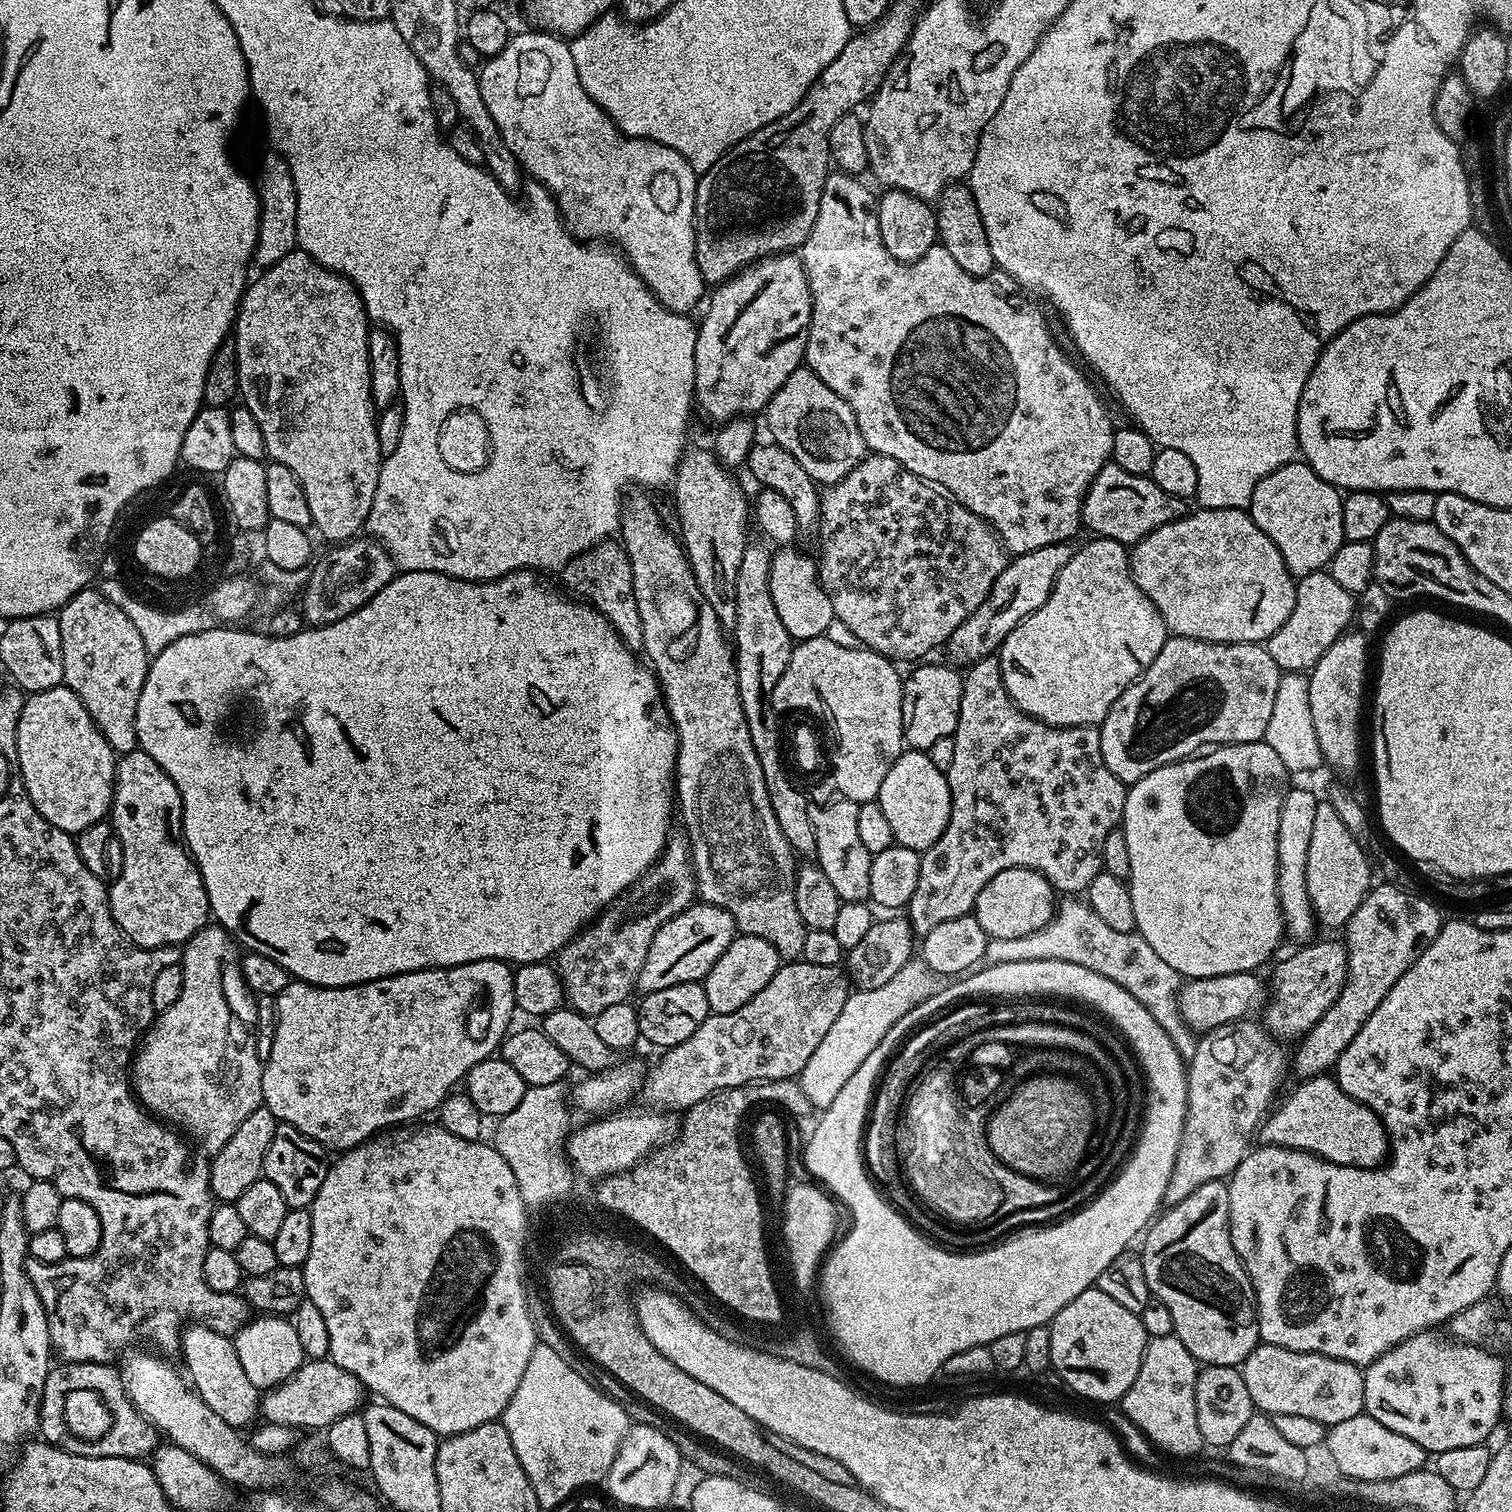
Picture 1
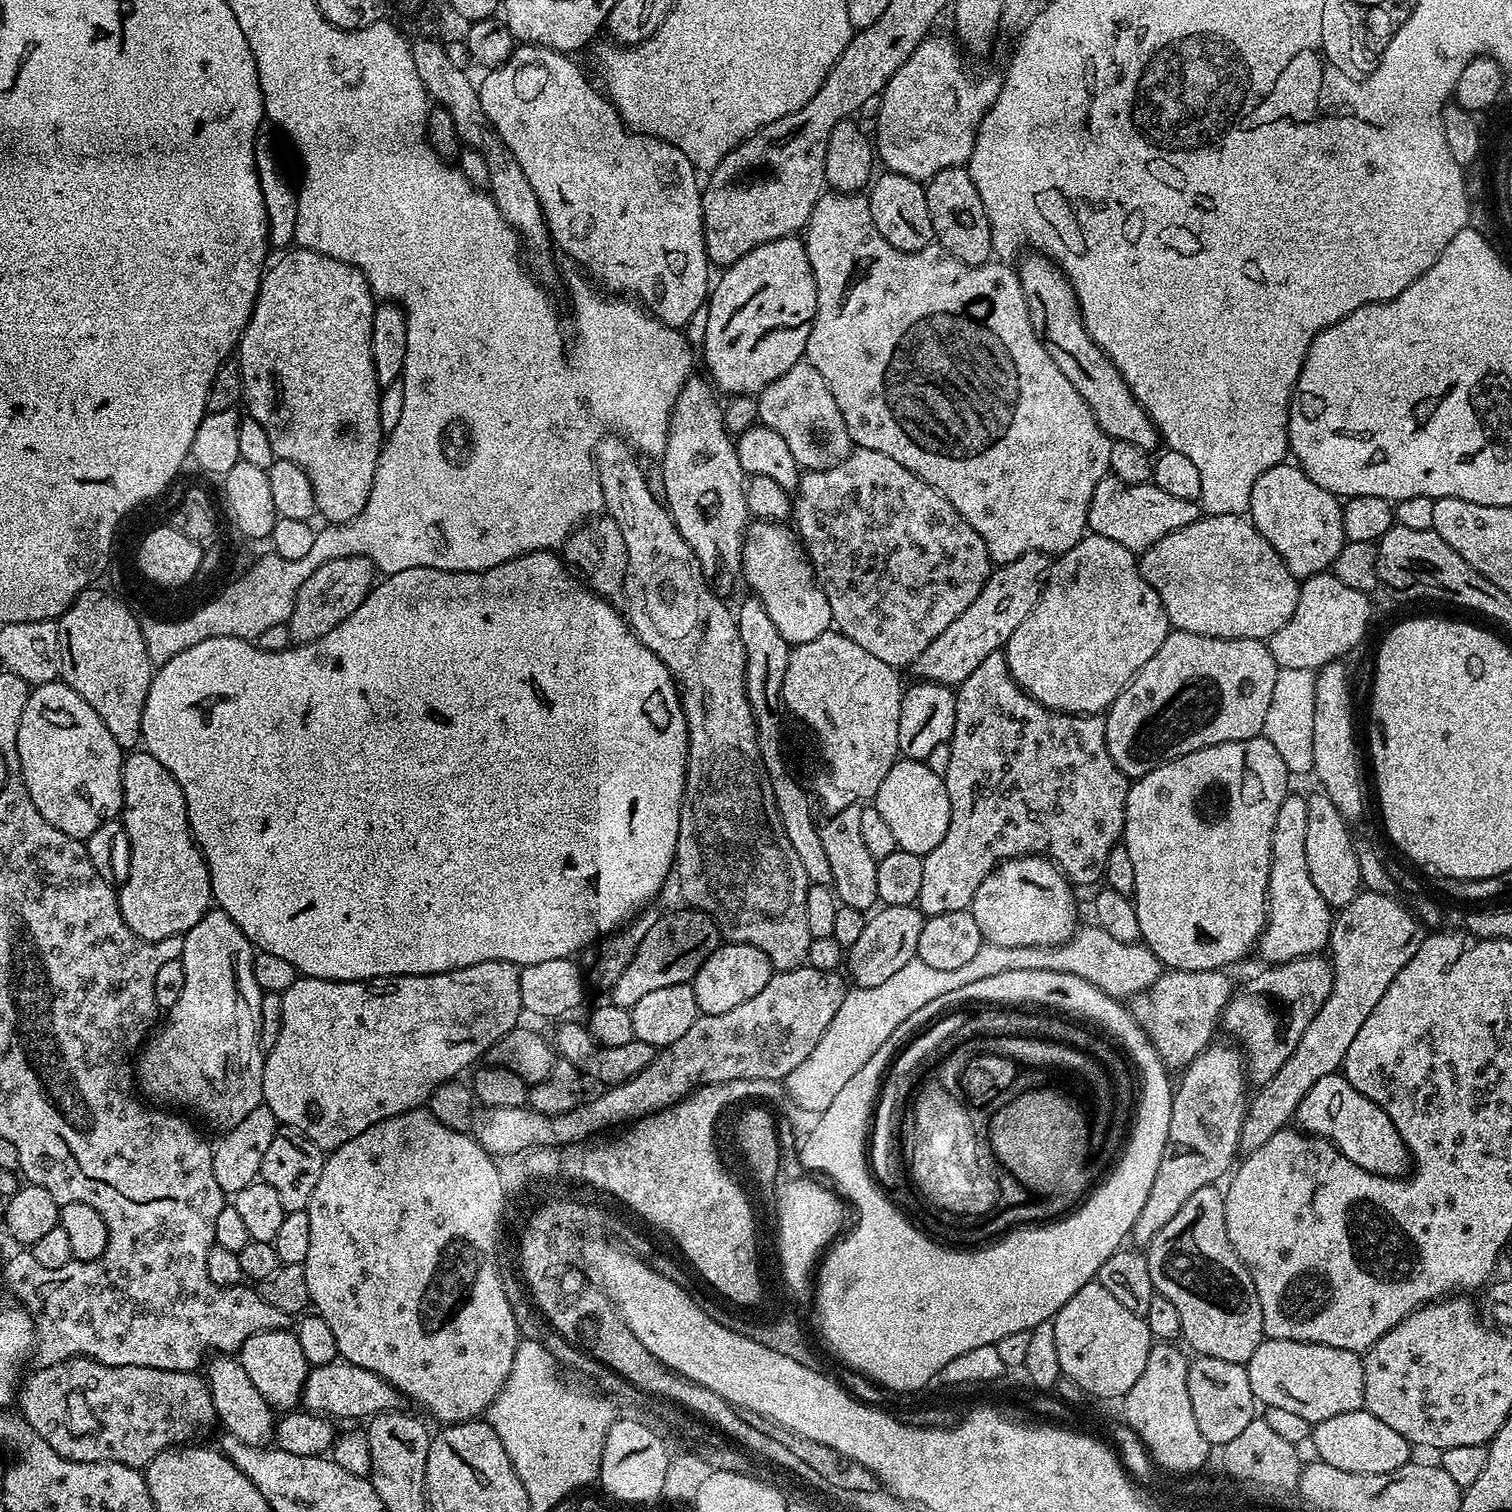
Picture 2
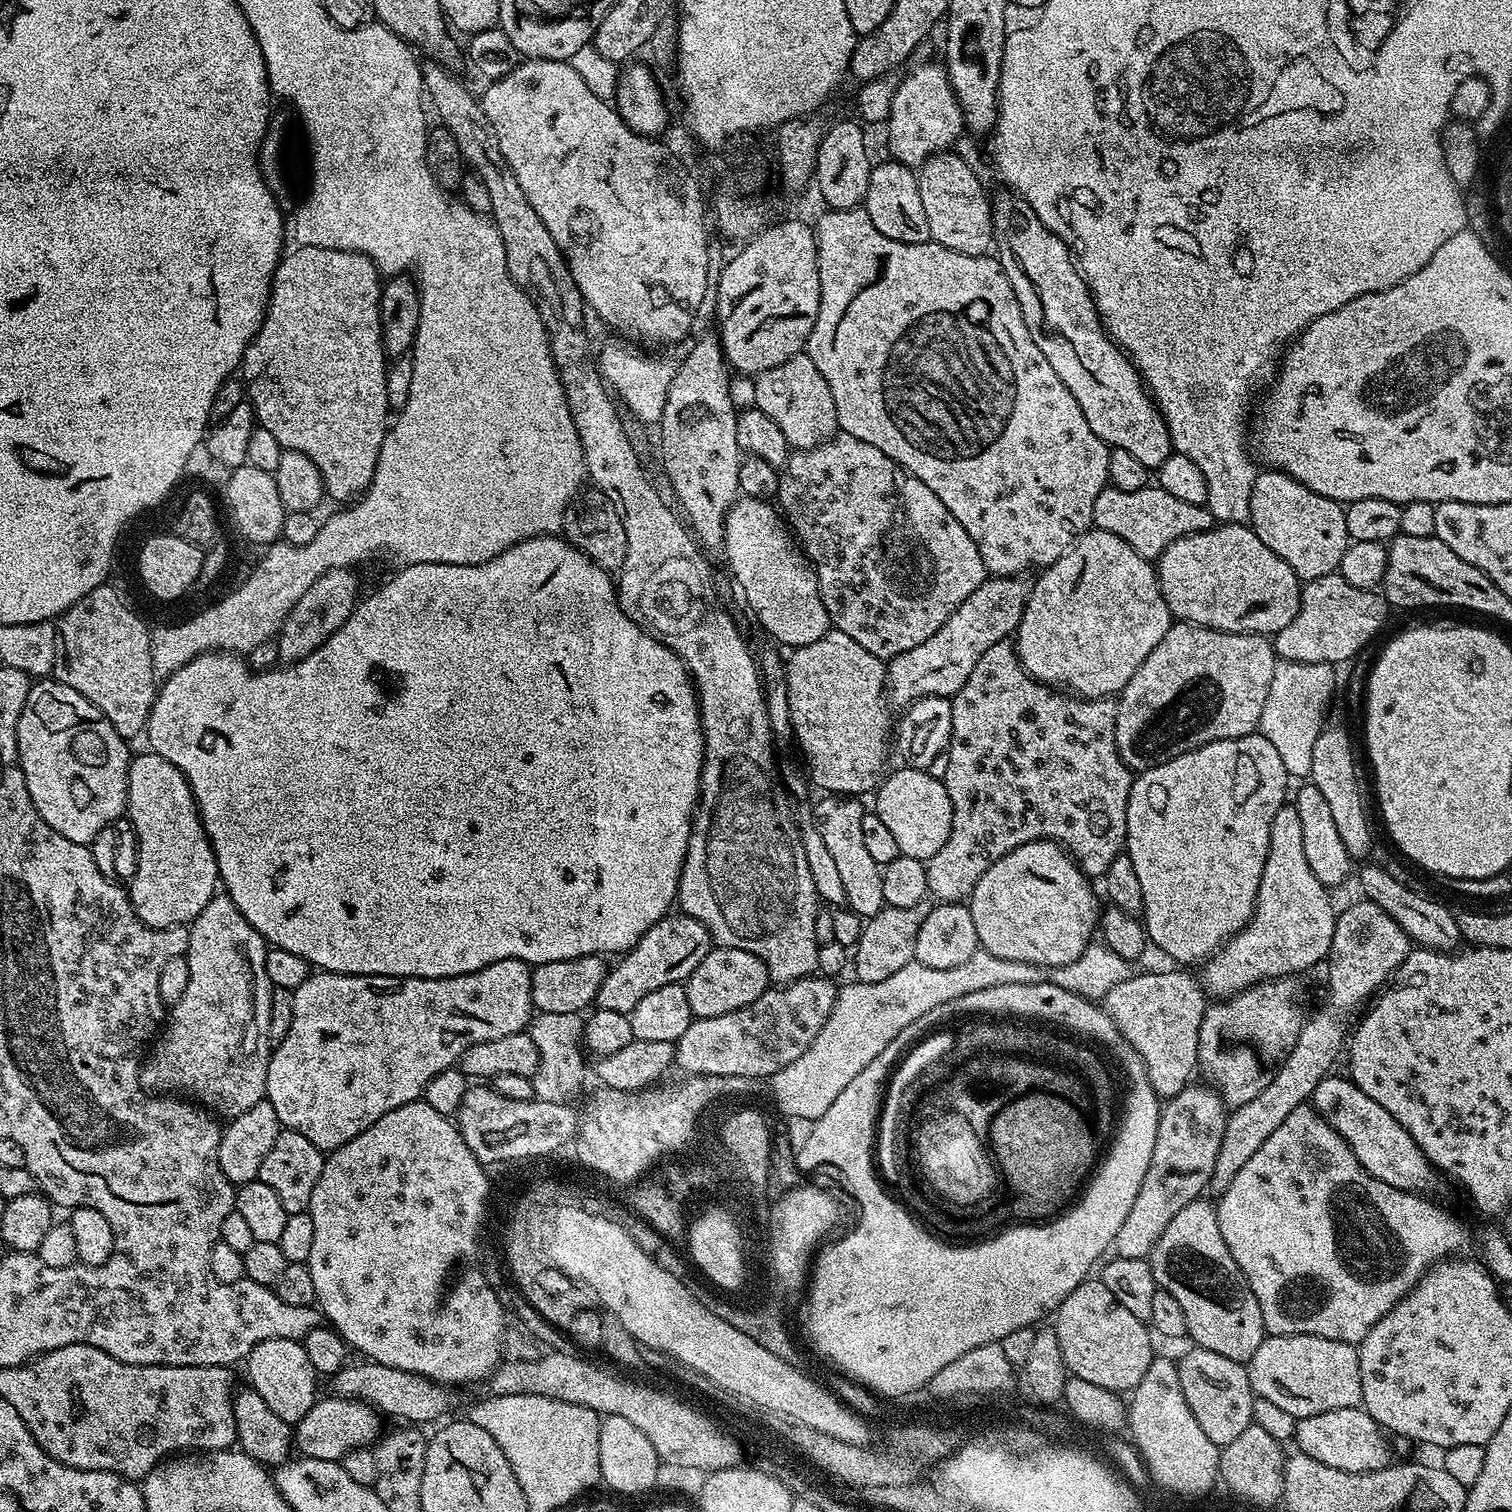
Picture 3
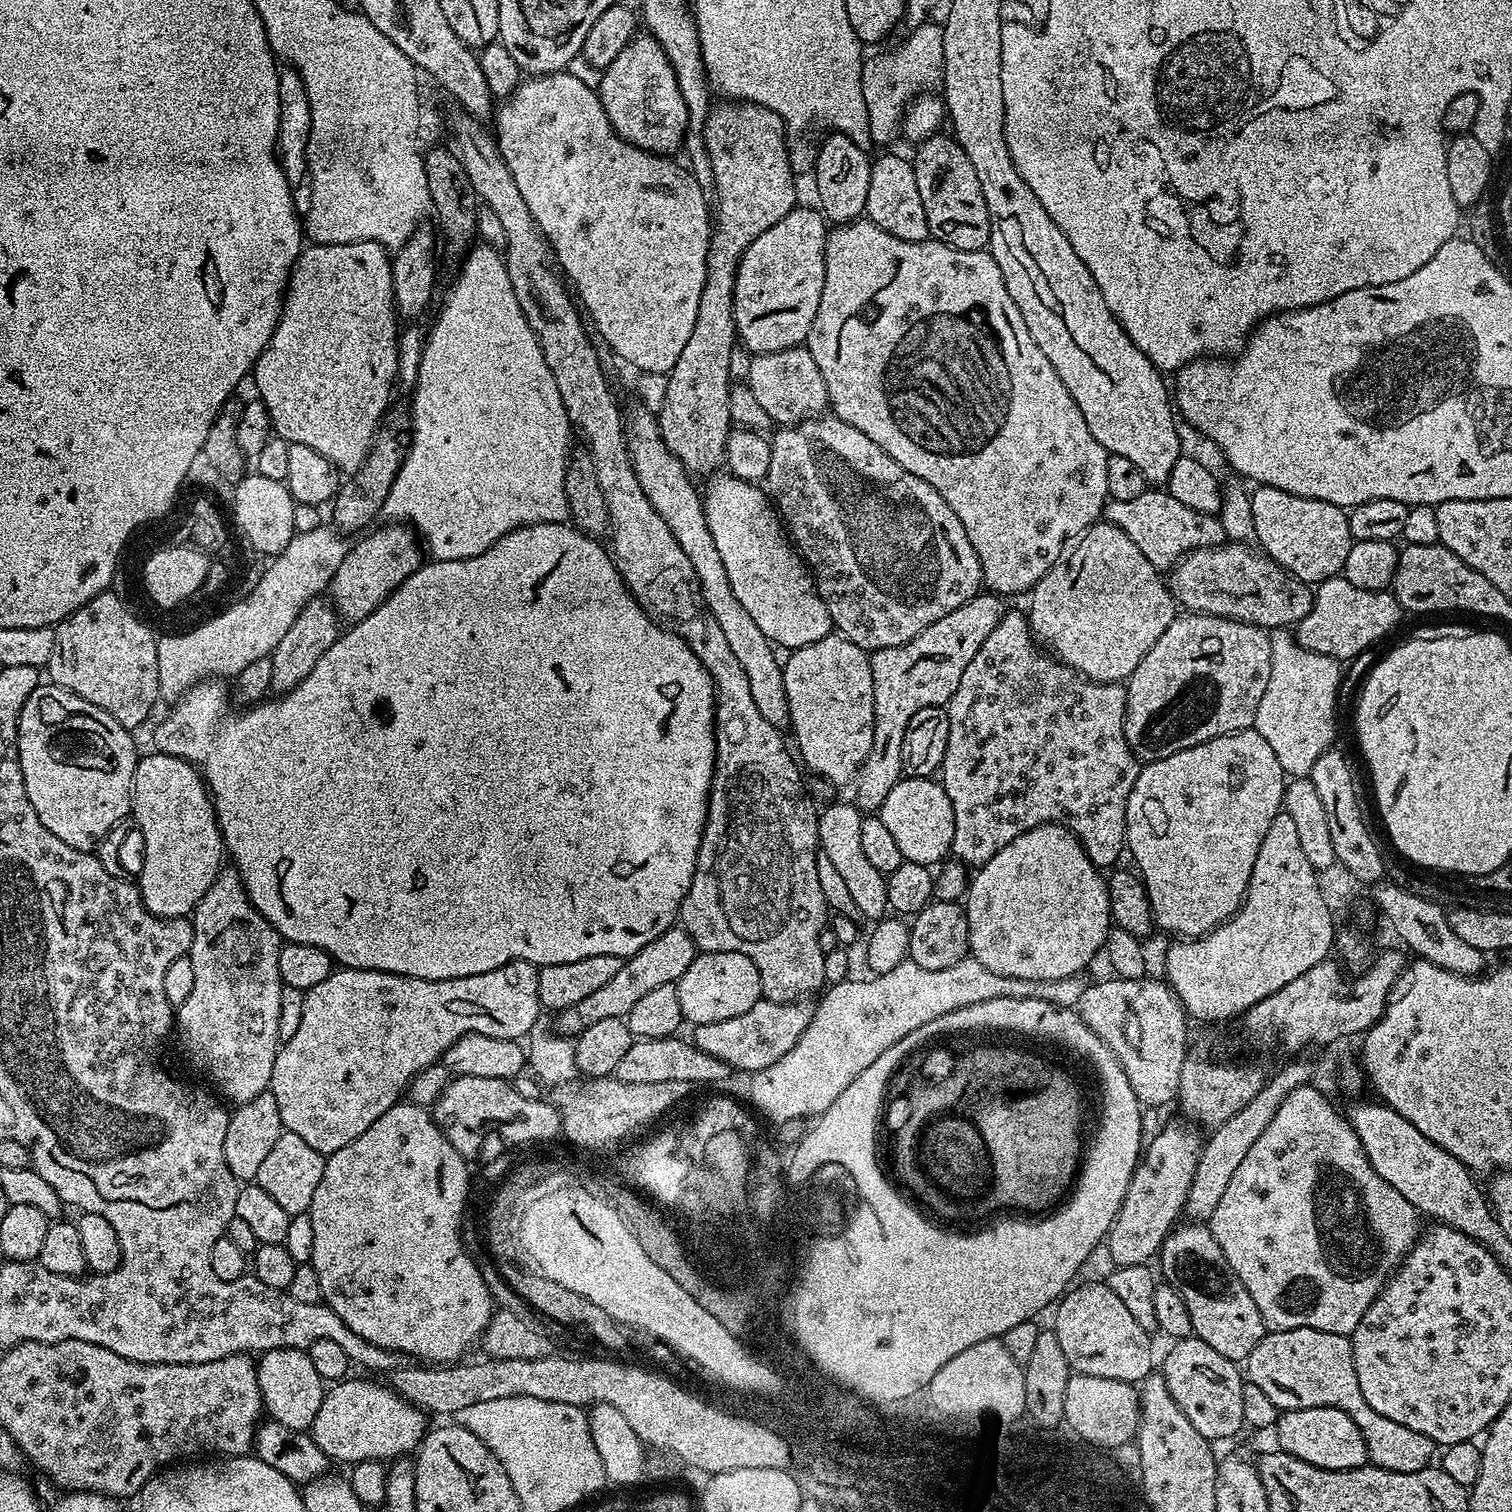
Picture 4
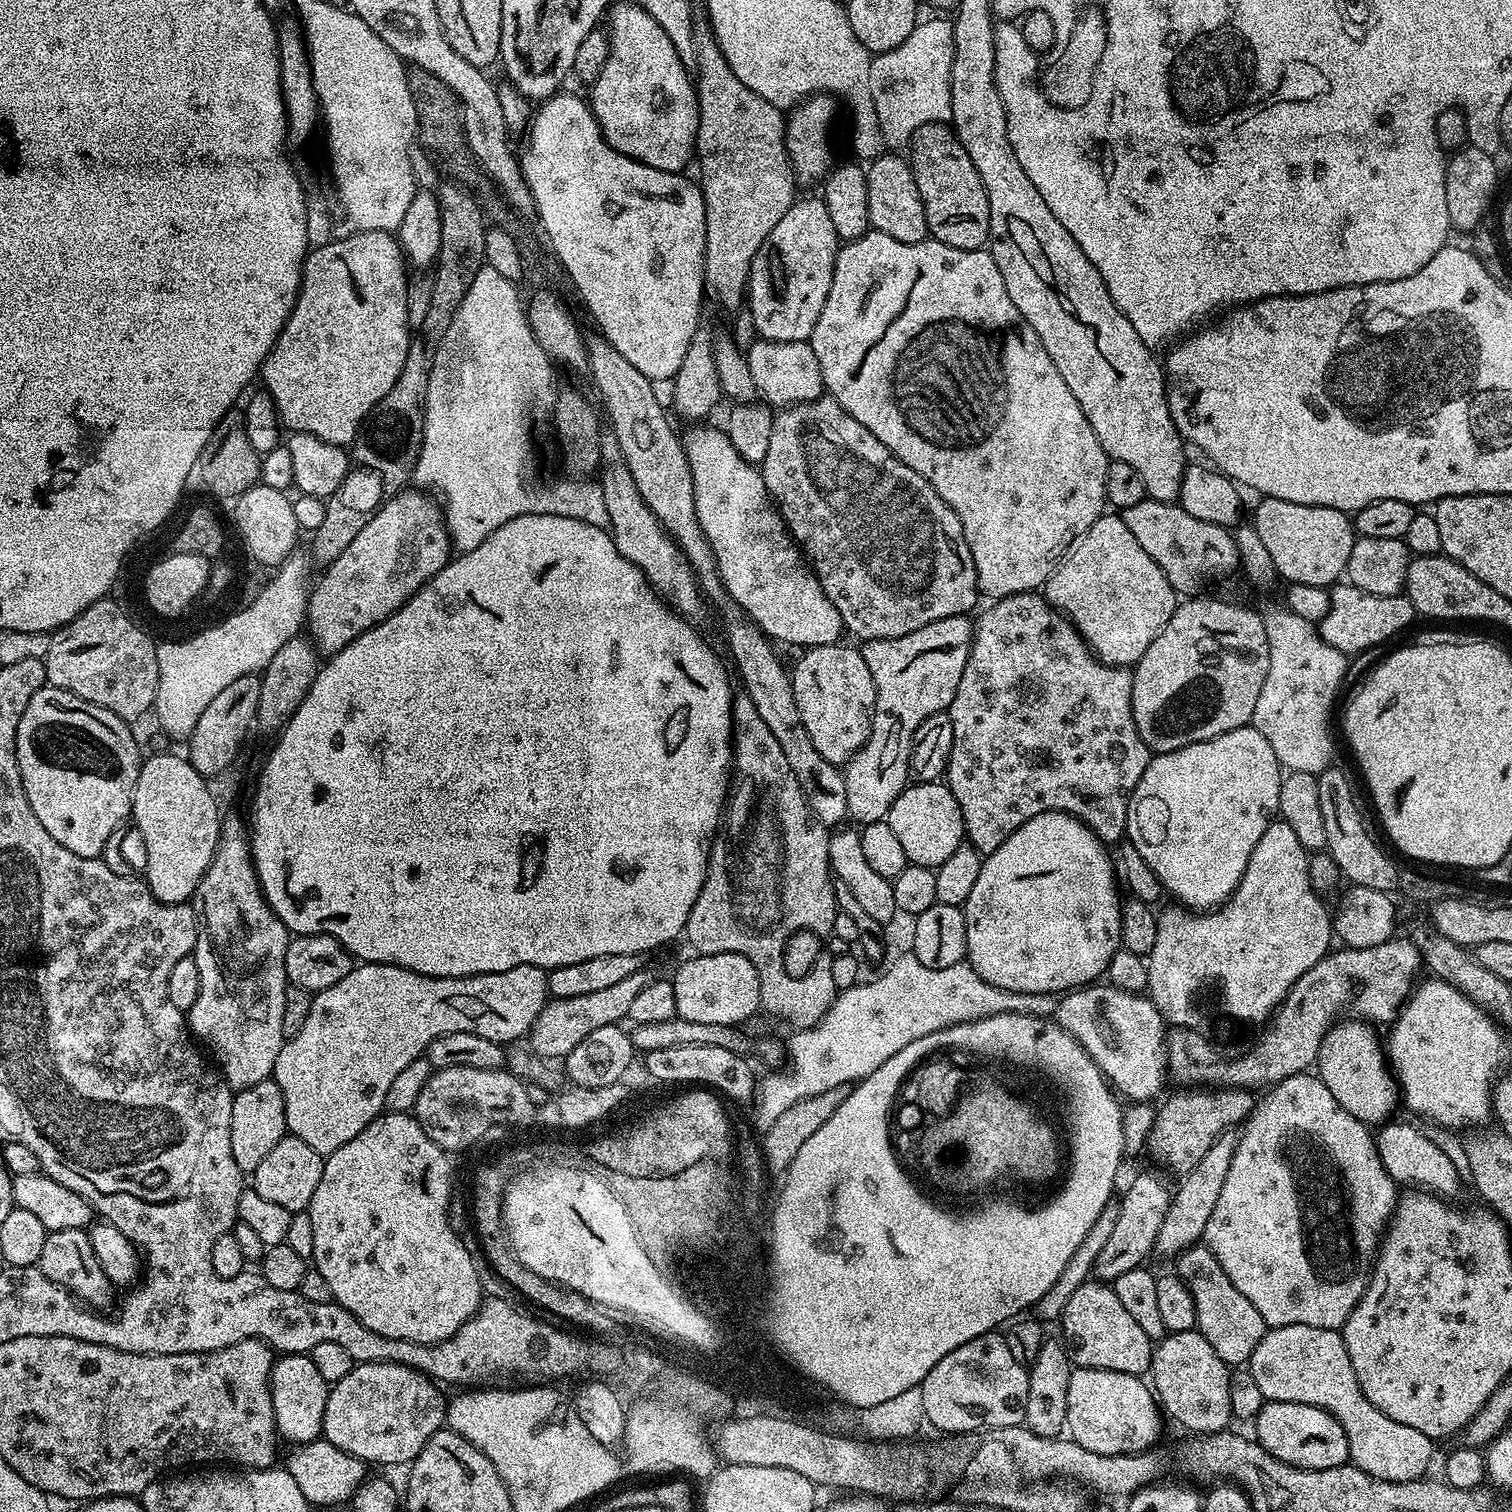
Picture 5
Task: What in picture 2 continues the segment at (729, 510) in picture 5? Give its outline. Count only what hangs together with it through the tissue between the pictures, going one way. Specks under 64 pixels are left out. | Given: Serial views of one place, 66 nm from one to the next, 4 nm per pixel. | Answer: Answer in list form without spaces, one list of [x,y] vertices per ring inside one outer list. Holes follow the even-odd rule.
[[[757,519],[749,523],[742,550],[742,576],[788,645],[805,644],[833,627],[830,602],[816,581],[808,549],[787,523]]]

